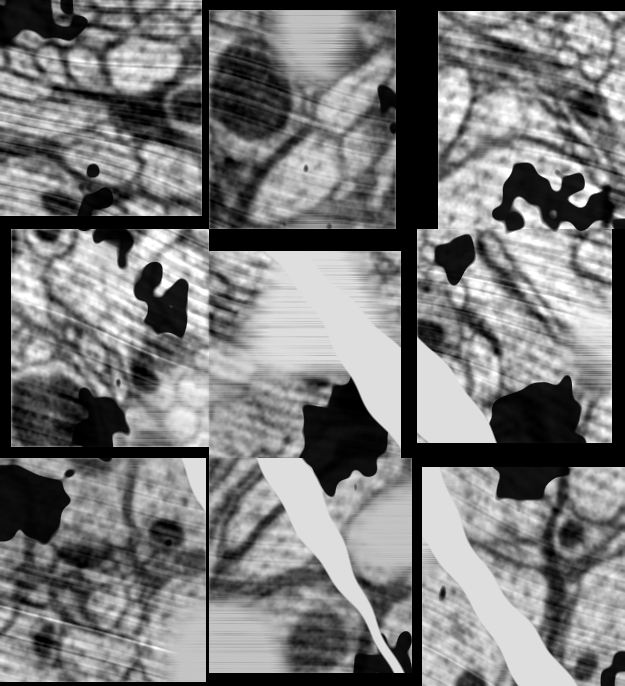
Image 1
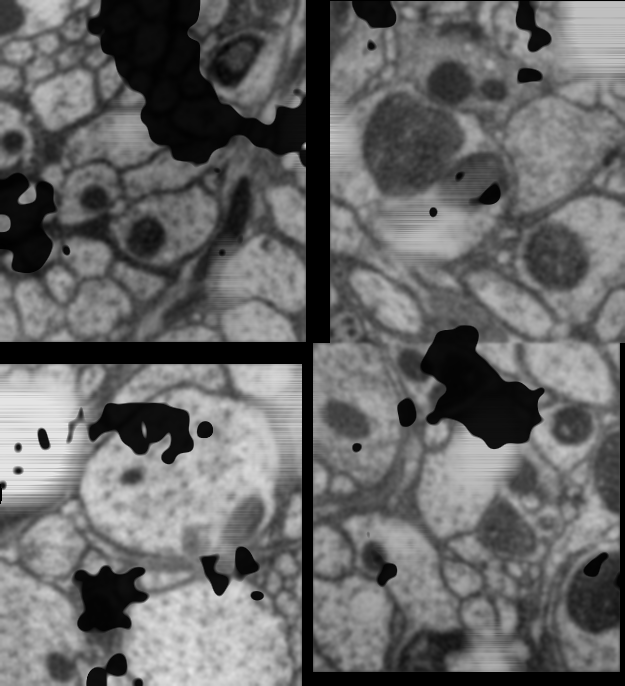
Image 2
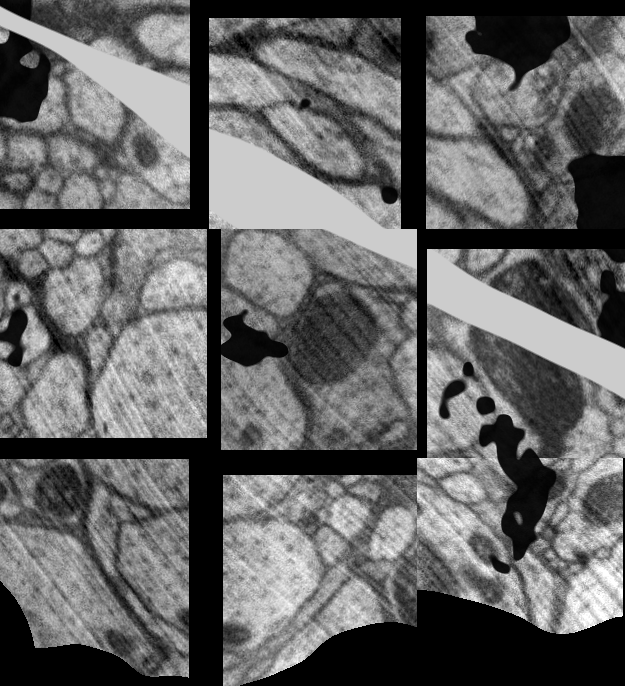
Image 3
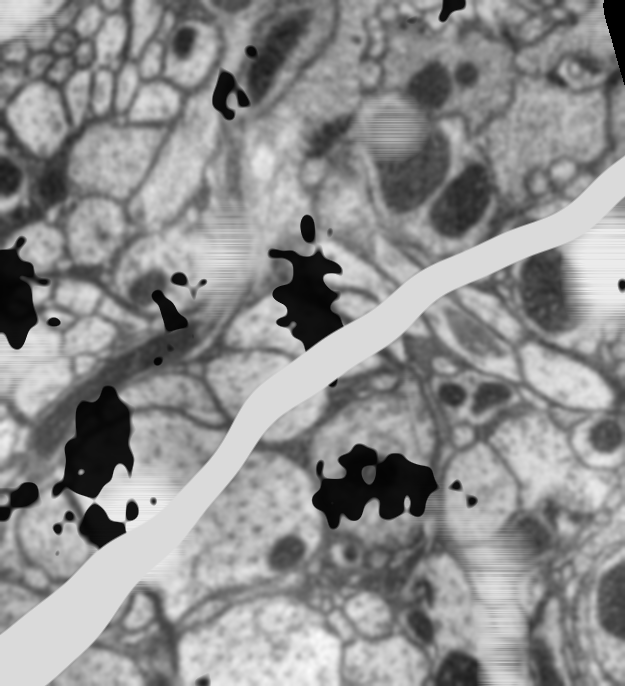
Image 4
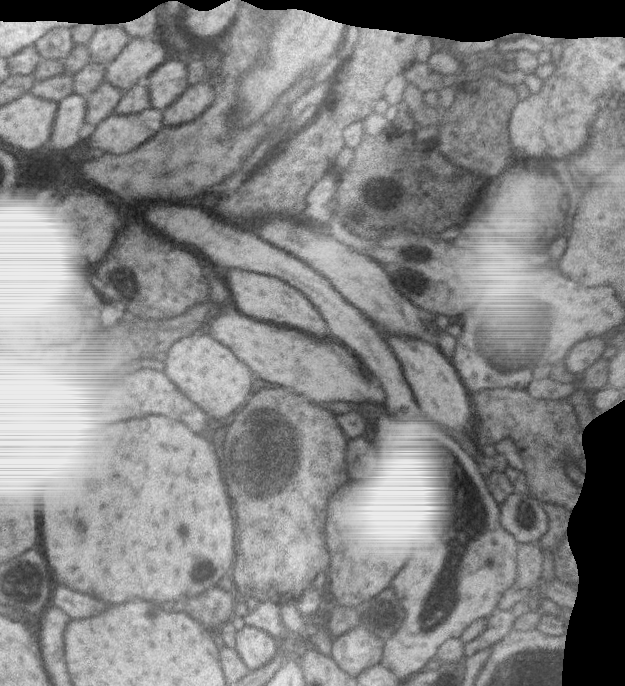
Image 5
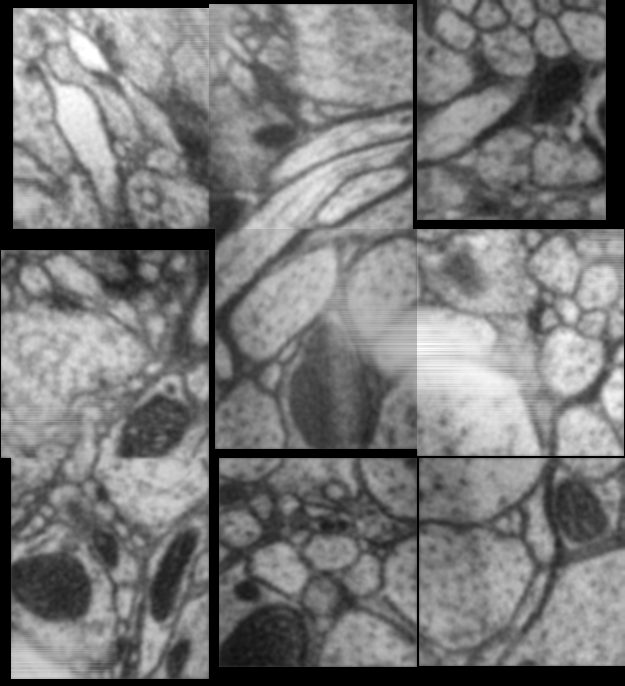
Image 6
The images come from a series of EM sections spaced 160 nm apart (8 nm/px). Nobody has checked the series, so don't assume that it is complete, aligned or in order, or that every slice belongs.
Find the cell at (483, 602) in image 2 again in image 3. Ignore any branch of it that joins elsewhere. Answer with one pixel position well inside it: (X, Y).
(466, 489)

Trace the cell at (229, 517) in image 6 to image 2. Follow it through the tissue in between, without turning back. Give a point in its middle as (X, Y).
(463, 578)

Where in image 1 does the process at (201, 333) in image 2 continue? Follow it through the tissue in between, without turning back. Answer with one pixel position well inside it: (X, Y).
(495, 116)

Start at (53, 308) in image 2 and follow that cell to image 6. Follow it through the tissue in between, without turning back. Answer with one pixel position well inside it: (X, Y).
(596, 291)

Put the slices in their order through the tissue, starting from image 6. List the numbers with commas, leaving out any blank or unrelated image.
6, 3, 5, 1, 4, 2

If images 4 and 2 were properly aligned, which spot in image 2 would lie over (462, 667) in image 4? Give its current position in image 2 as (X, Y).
(420, 646)

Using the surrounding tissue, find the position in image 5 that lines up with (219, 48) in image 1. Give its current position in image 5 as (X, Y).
(551, 302)

